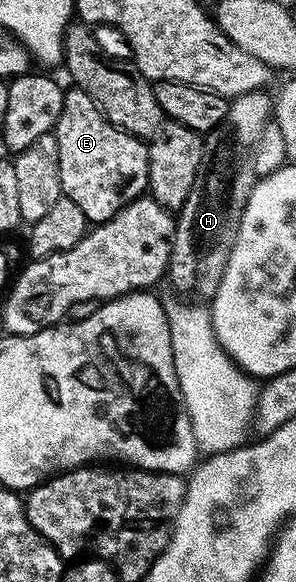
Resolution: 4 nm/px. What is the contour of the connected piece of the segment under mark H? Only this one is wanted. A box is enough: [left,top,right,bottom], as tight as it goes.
[166,89,274,301]

